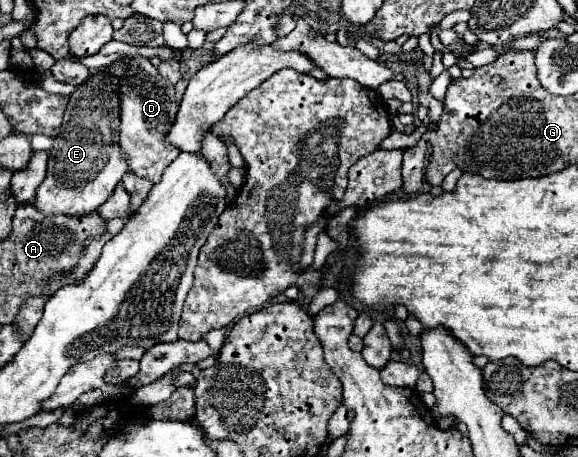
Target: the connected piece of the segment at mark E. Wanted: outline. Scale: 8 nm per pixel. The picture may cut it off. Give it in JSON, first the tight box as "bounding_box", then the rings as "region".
{"bounding_box":[34,75,128,217],"region":[[[92,75],[88,83],[76,87],[64,113],[60,135],[54,139],[46,179],[38,187],[34,207],[44,215],[84,217],[94,213],[122,181],[128,165],[120,159],[118,145],[118,85],[108,75]]]}

